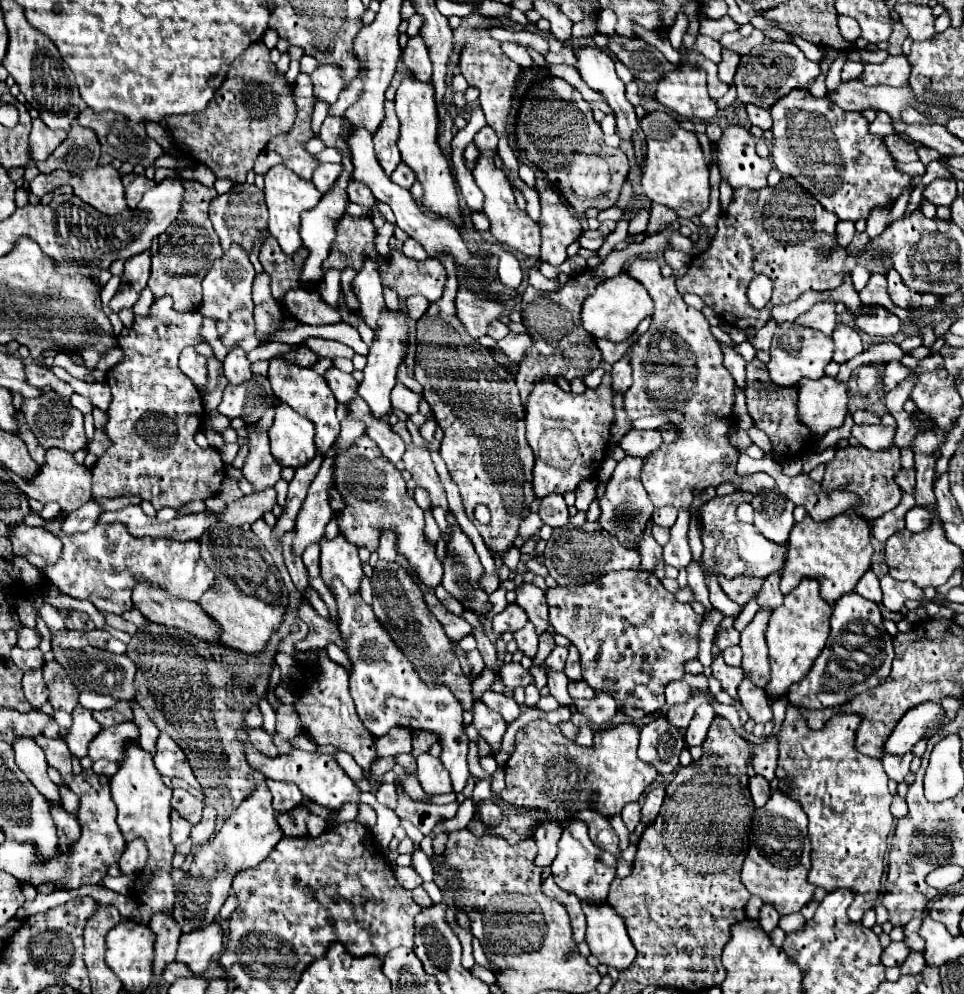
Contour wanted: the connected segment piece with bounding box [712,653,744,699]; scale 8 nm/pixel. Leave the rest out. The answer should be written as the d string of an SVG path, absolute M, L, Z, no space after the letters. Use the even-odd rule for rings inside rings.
M718 653L714 657L714 661L712 661L712 675L722 683L722 689L728 691L736 699L736 689L738 689L738 685L742 681L742 675L744 675L742 667L726 665L724 659L722 659L722 653Z

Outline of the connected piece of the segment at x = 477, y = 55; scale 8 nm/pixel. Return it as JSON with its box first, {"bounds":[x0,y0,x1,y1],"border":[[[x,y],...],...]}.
{"bounds":[460,29,518,173],"border":[[[478,29],[478,31],[466,33],[466,45],[464,45],[462,55],[460,55],[460,71],[466,77],[468,85],[474,85],[480,89],[480,105],[482,105],[482,111],[486,115],[488,125],[498,133],[498,139],[500,139],[498,155],[500,155],[504,167],[510,173],[518,173],[518,157],[516,157],[514,149],[510,147],[506,131],[504,131],[506,119],[510,115],[510,105],[512,105],[510,99],[512,99],[512,93],[516,89],[516,81],[518,81],[516,79],[518,77],[518,65],[502,53],[500,43],[494,41],[486,29]]]}

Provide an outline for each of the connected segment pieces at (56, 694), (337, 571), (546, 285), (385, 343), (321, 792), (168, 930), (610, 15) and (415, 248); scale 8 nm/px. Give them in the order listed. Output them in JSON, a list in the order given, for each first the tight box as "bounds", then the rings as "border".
[{"bounds":[42,661,78,713],"border":[[[48,661],[44,663],[42,671],[44,671],[44,681],[48,685],[48,691],[50,691],[48,703],[54,709],[72,713],[74,707],[78,705],[78,689],[68,679],[64,667],[58,661]]]},{"bounds":[320,535,362,593],"border":[[[336,535],[334,539],[320,539],[320,561],[322,561],[322,579],[328,585],[332,577],[340,577],[342,583],[356,593],[362,579],[362,563],[358,557],[358,547],[348,543],[344,535]]]},{"bounds":[528,268,559,293],"border":[[[531,268],[528,283],[542,293],[542,291],[554,291],[559,284],[559,279],[555,278],[549,280],[541,274],[538,268]]]},{"bounds":[356,309,408,419],"border":[[[386,309],[382,313],[380,321],[378,321],[378,331],[374,335],[374,345],[370,347],[370,353],[368,353],[368,365],[364,369],[364,381],[356,389],[356,393],[368,403],[374,419],[384,419],[388,415],[388,411],[392,409],[390,391],[396,385],[396,369],[398,369],[400,361],[404,359],[404,341],[408,341],[406,317],[402,313],[394,315],[392,311]]]},{"bounds":[236,729,360,809],"border":[[[238,729],[236,731],[238,741],[244,745],[246,751],[246,761],[252,769],[260,771],[264,777],[268,779],[276,779],[276,781],[292,781],[300,787],[300,791],[312,799],[318,805],[324,805],[328,809],[340,809],[346,803],[358,803],[360,801],[360,789],[358,785],[344,773],[344,769],[334,761],[332,755],[322,755],[322,753],[308,753],[308,751],[300,751],[294,749],[290,753],[278,755],[276,759],[262,755],[260,751],[256,751],[248,739],[248,729]]]},{"bounds":[150,913,182,975],"border":[[[156,913],[152,915],[150,923],[152,931],[156,933],[156,955],[154,955],[154,973],[160,975],[162,969],[174,959],[178,949],[178,939],[182,935],[180,925],[172,917],[172,913]]]},{"bounds":[596,7,616,33],"border":[[[610,7],[602,9],[598,19],[596,19],[596,25],[598,25],[598,31],[600,33],[614,33],[614,27],[616,27],[616,15]]]},{"bounds":[402,239,428,259],"border":[[[406,239],[402,245],[404,255],[412,257],[412,259],[426,259],[428,253],[424,251],[424,247],[420,247],[420,243],[416,243],[416,239]]]}]

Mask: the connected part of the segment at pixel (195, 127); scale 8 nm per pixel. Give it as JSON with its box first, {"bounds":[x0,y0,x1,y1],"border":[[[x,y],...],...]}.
{"bounds":[164,41,296,183],"border":[[[260,41],[260,43],[252,43],[232,63],[226,81],[216,91],[214,103],[210,103],[202,115],[200,113],[174,115],[166,119],[164,125],[168,125],[174,145],[182,155],[186,155],[188,159],[196,159],[202,165],[210,167],[218,179],[232,179],[236,183],[244,183],[246,173],[254,167],[254,161],[260,155],[260,151],[264,151],[266,143],[276,135],[288,133],[294,127],[294,119],[296,119],[296,103],[292,99],[292,83],[286,81],[284,73],[278,73],[276,63],[270,61],[268,47]]]}

